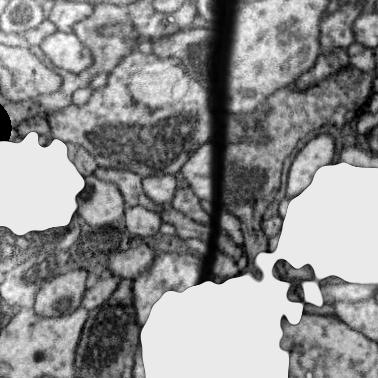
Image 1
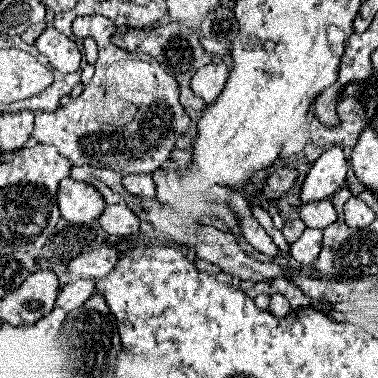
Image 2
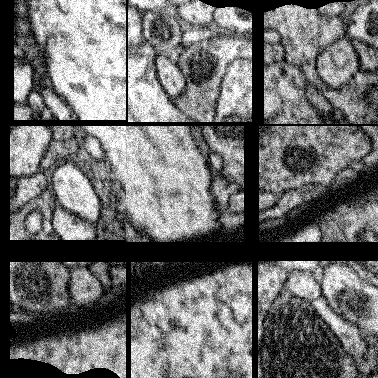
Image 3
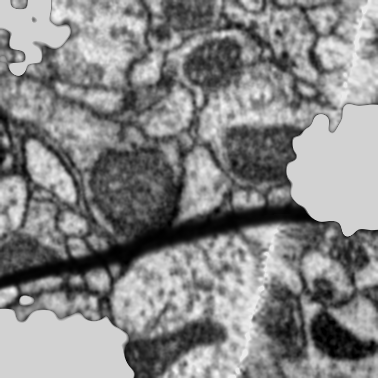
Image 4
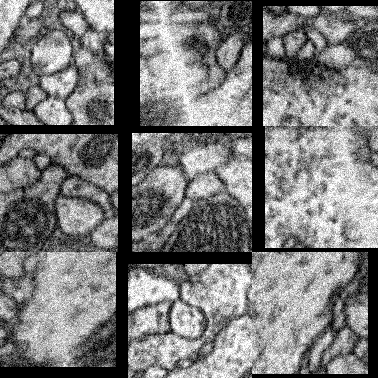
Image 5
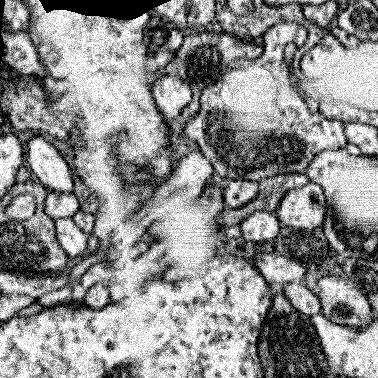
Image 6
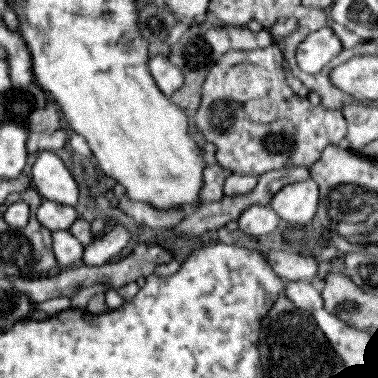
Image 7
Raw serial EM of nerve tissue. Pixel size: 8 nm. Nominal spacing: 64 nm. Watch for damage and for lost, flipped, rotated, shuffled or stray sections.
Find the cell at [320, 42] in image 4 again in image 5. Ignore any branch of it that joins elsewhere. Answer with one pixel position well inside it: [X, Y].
[187, 322]

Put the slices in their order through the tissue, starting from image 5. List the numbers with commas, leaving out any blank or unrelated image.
5, 3, 7, 2, 6, 1, 4

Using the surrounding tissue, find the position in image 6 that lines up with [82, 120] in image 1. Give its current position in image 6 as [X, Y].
[313, 126]

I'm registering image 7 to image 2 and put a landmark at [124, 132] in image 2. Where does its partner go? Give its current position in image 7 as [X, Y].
[253, 132]

